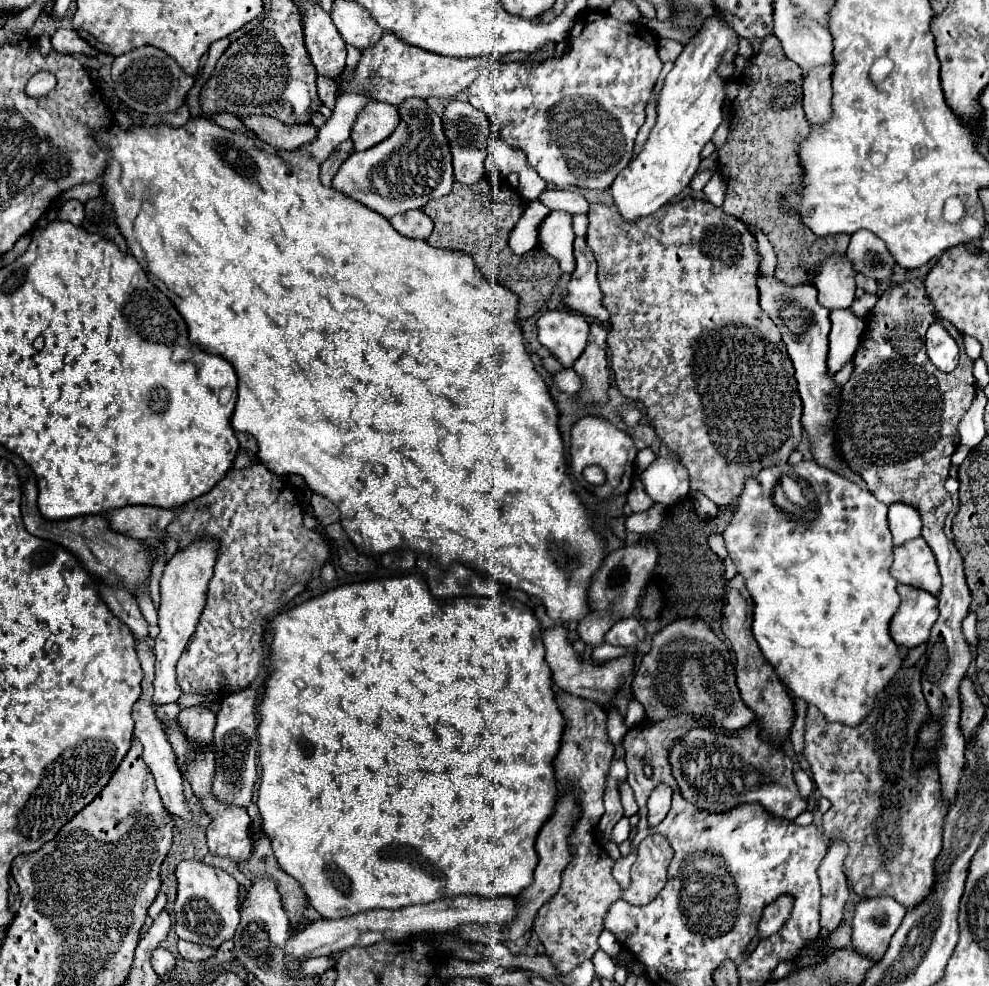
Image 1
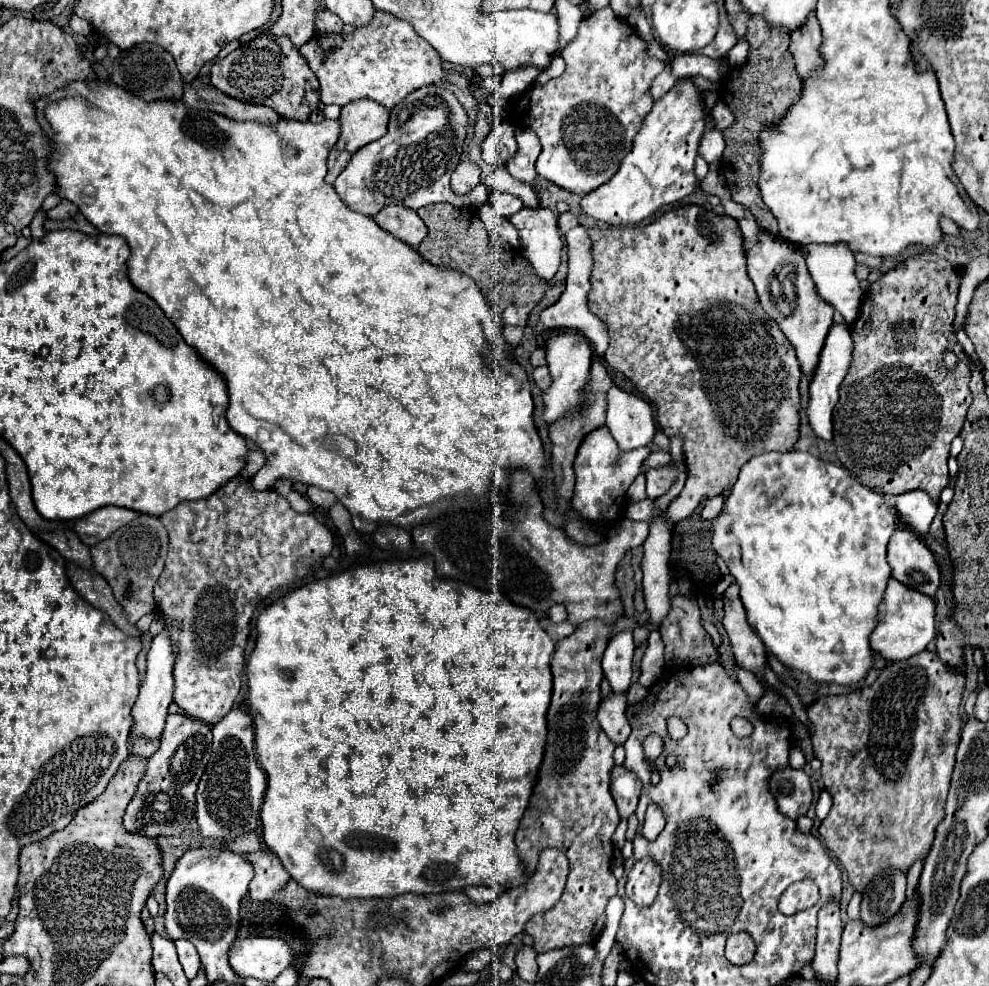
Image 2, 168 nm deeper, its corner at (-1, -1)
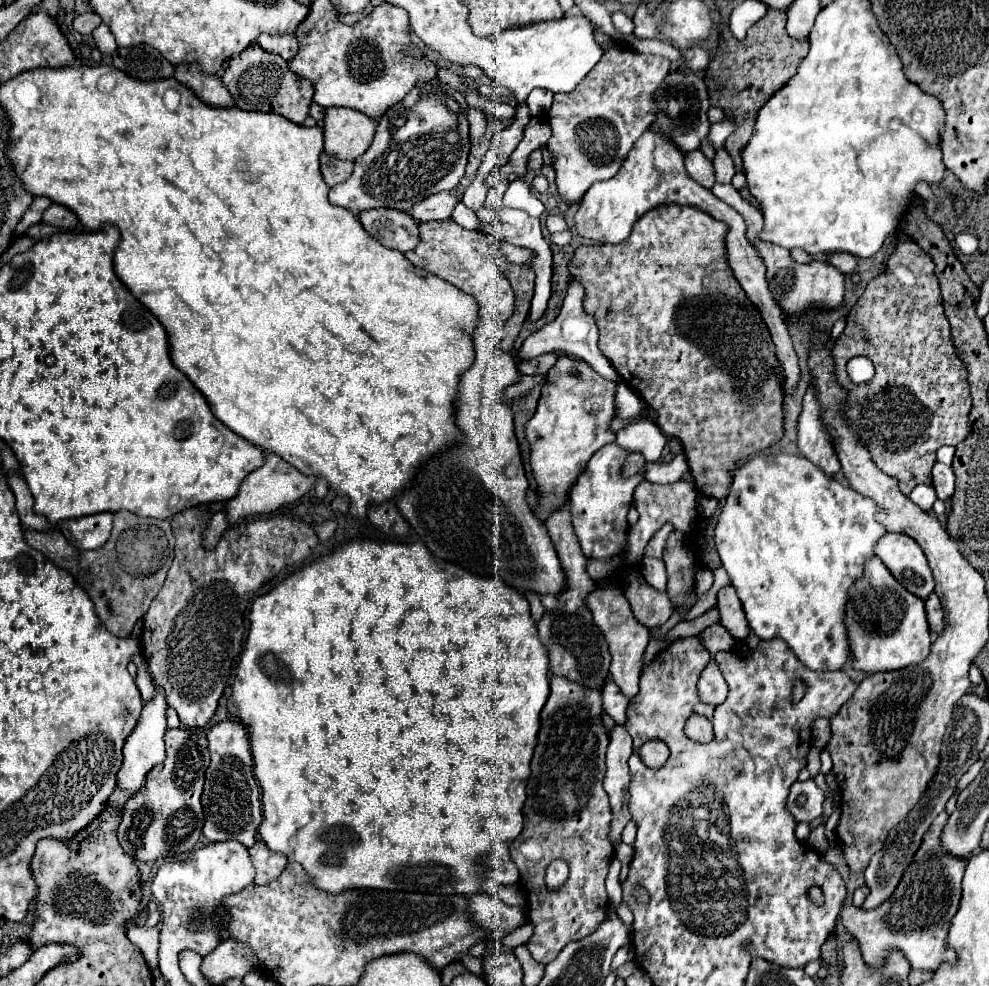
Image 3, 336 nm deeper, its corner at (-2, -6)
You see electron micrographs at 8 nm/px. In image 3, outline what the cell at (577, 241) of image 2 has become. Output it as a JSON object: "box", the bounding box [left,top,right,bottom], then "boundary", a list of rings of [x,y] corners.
{"box":[519,280,619,382],"boundary":[[[569,280],[569,288],[567,288],[567,296],[563,300],[563,308],[559,312],[559,316],[555,320],[551,320],[549,324],[545,324],[543,328],[539,328],[537,332],[533,332],[521,346],[519,350],[519,360],[529,360],[529,358],[537,358],[541,354],[547,354],[547,352],[555,352],[555,354],[569,354],[569,356],[575,356],[575,358],[581,358],[585,360],[595,372],[599,372],[603,378],[611,380],[611,382],[617,382],[619,380],[619,374],[615,372],[615,368],[611,366],[611,362],[601,354],[599,346],[597,346],[597,338],[599,338],[599,330],[597,330],[597,324],[591,316],[585,314],[581,302],[583,302],[583,296],[585,296],[585,288],[583,284],[577,284],[577,280]]]}

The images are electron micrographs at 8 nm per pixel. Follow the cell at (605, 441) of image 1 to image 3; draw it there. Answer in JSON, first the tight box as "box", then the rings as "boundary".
{"box":[571,442,645,558],"boundary":[[[615,442],[605,444],[601,450],[593,454],[587,468],[577,478],[575,486],[571,488],[571,514],[573,514],[573,526],[575,534],[581,542],[581,548],[585,556],[589,558],[615,558],[623,552],[627,542],[627,512],[633,504],[633,492],[635,488],[645,482],[645,474],[637,472],[633,476],[625,476],[625,460],[629,452],[621,450]]]}

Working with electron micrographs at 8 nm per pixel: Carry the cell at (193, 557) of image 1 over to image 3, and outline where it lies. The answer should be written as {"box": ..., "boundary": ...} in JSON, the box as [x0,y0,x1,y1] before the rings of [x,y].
{"box":[117,686,167,794],"boundary":[[[155,686],[155,696],[149,702],[143,704],[139,720],[137,720],[135,728],[131,730],[131,734],[125,740],[125,748],[123,748],[125,760],[123,760],[121,770],[117,772],[117,786],[121,786],[123,790],[127,790],[131,794],[137,794],[137,790],[145,782],[145,774],[165,758],[165,744],[163,744],[163,734],[167,732],[165,710],[167,710],[165,690],[161,686]]]}

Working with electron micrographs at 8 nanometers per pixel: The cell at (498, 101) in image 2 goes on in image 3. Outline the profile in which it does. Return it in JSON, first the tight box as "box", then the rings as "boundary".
{"box":[329,80,469,214],"boundary":[[[439,80],[419,84],[383,114],[373,144],[355,160],[353,174],[329,190],[329,202],[353,214],[371,208],[409,212],[431,194],[455,188],[469,154],[467,112],[469,104],[459,90]]]}

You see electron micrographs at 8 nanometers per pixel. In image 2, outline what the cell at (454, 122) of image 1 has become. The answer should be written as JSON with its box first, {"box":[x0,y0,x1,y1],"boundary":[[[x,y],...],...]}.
{"box":[452,161,480,195],"boundary":[[[462,161],[458,163],[456,171],[452,173],[452,191],[456,195],[466,195],[470,193],[476,185],[480,183],[480,169],[472,161]]]}

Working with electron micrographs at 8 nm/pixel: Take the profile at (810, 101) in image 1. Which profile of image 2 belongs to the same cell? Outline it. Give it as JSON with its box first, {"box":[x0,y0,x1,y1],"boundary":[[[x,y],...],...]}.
{"box":[790,13,822,79],"boundary":[[[814,13],[808,15],[808,23],[800,27],[800,31],[790,33],[790,53],[794,55],[796,69],[802,79],[808,75],[808,71],[820,67],[822,63],[822,57],[818,53],[820,43],[822,43],[822,35]]]}

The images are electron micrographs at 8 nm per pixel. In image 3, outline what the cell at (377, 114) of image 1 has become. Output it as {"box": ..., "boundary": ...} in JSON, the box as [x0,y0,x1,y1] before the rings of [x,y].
{"box":[325,108,377,160],"boundary":[[[327,108],[325,110],[325,152],[339,160],[359,158],[373,142],[377,120],[353,108]]]}

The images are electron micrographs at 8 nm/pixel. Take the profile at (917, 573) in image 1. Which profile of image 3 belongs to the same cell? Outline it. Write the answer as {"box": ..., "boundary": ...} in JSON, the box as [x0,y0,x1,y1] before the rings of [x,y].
{"box":[877,534,935,600],"boundary":[[[885,534],[881,544],[877,544],[877,556],[889,568],[889,572],[903,584],[909,592],[925,600],[935,584],[931,568],[919,544],[905,534]]]}

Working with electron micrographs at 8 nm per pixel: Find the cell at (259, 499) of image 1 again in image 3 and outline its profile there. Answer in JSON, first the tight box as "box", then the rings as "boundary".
{"box":[141,504,317,728],"boundary":[[[207,504],[189,506],[171,518],[175,534],[175,558],[167,572],[167,580],[153,604],[145,614],[145,630],[141,636],[141,652],[149,662],[149,672],[155,684],[161,684],[167,692],[167,704],[173,706],[185,728],[203,728],[213,718],[219,700],[225,692],[227,680],[235,658],[241,652],[245,634],[245,612],[253,594],[281,570],[291,566],[309,564],[311,554],[317,548],[317,532],[305,520],[287,514],[265,514],[269,518],[249,518],[227,528],[215,548],[203,546],[211,510]]]}

